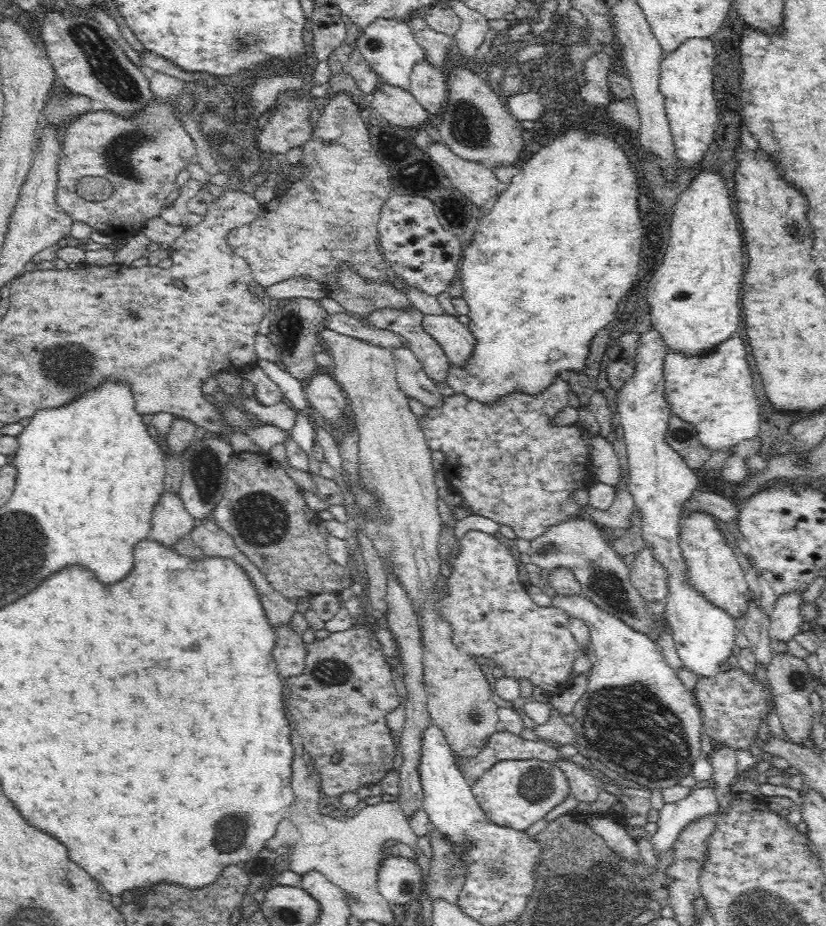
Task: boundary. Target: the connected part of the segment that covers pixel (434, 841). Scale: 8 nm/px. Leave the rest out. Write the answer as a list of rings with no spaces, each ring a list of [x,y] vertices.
[[[431,833],[432,857],[428,885],[424,889],[426,899],[440,897],[455,904],[455,894],[463,881],[463,868],[455,854],[461,848],[449,844],[441,834]]]

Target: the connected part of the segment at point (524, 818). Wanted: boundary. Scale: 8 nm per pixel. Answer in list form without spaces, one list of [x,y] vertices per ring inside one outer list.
[[[500,759],[470,785],[477,804],[488,819],[516,830],[527,830],[571,795],[564,773],[550,762],[536,759]]]

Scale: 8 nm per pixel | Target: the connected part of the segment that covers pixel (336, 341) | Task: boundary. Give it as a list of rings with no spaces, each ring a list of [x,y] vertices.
[[[325,328],[320,332],[328,336],[326,344],[327,352],[333,358],[333,378],[349,399],[349,412],[352,414],[353,422],[356,422],[356,432],[358,432],[357,486],[371,496],[373,499],[371,510],[375,508],[375,513],[368,511],[366,507],[358,510],[357,528],[364,532],[364,536],[370,540],[374,550],[379,552],[378,556],[384,568],[388,568],[386,574],[400,584],[400,589],[404,589],[412,605],[412,611],[418,617],[416,621],[418,621],[418,630],[421,634],[420,643],[424,650],[423,683],[424,690],[426,690],[428,715],[432,718],[432,723],[443,732],[453,752],[469,757],[485,743],[489,734],[495,731],[495,726],[499,722],[496,702],[500,702],[500,698],[492,698],[488,674],[484,674],[484,664],[455,647],[452,627],[442,618],[440,608],[438,608],[438,602],[442,599],[436,590],[441,560],[438,556],[440,552],[438,540],[443,522],[436,506],[439,496],[434,478],[438,471],[432,464],[432,449],[424,438],[418,418],[410,410],[408,400],[402,395],[397,383],[395,358],[391,350],[334,332],[332,329]]]

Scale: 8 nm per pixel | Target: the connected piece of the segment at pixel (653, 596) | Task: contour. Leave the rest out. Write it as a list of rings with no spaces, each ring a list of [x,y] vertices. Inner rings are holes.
[[[648,549],[634,553],[634,560],[628,567],[630,584],[647,604],[664,602],[668,596],[665,570],[653,560]]]

